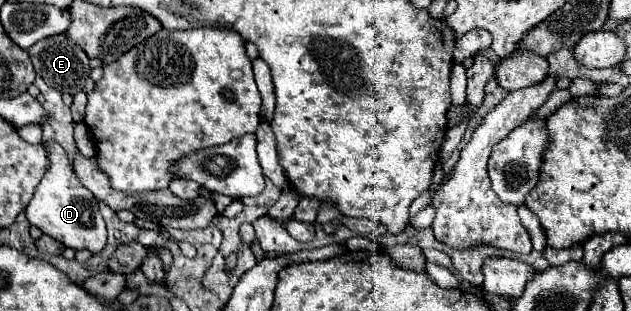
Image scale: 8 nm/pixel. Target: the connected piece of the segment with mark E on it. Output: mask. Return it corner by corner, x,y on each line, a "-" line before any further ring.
64,34
46,38
28,52
32,56
36,74
40,74
48,86
68,94
82,90
84,78
88,78
90,72
88,56

